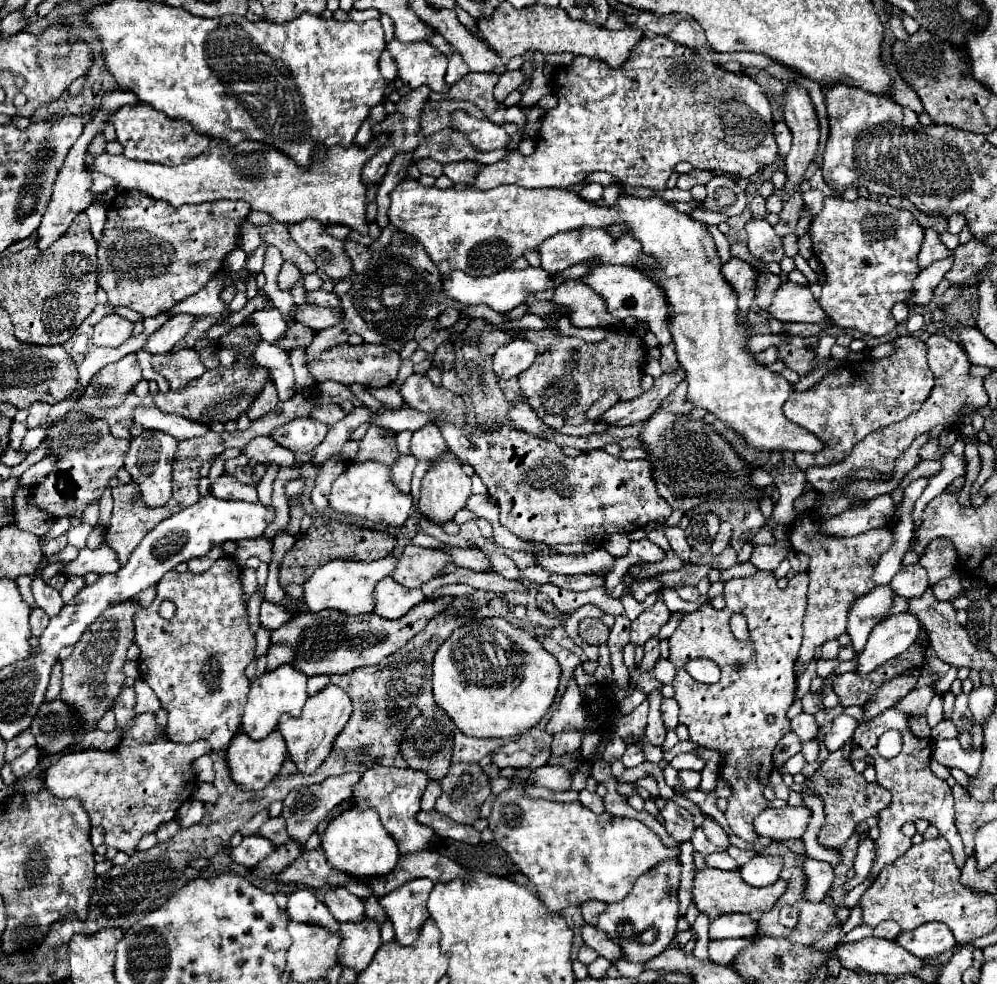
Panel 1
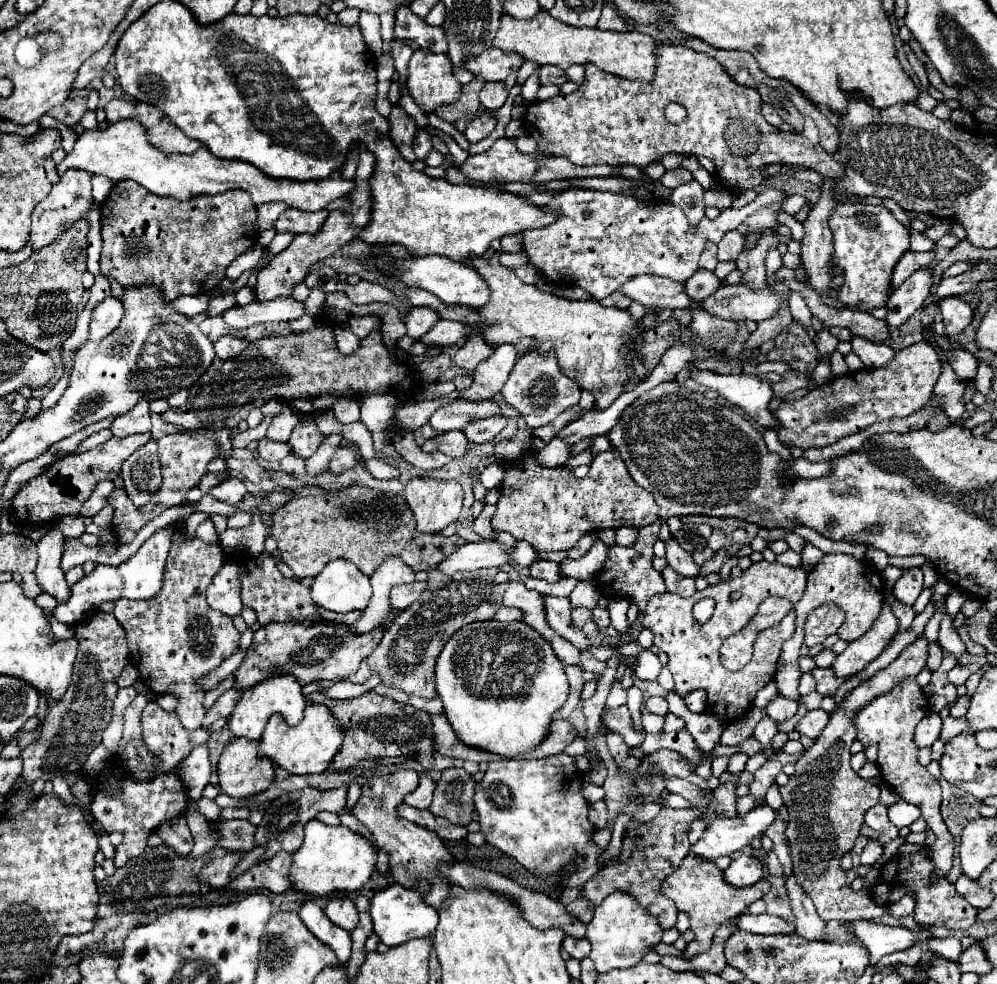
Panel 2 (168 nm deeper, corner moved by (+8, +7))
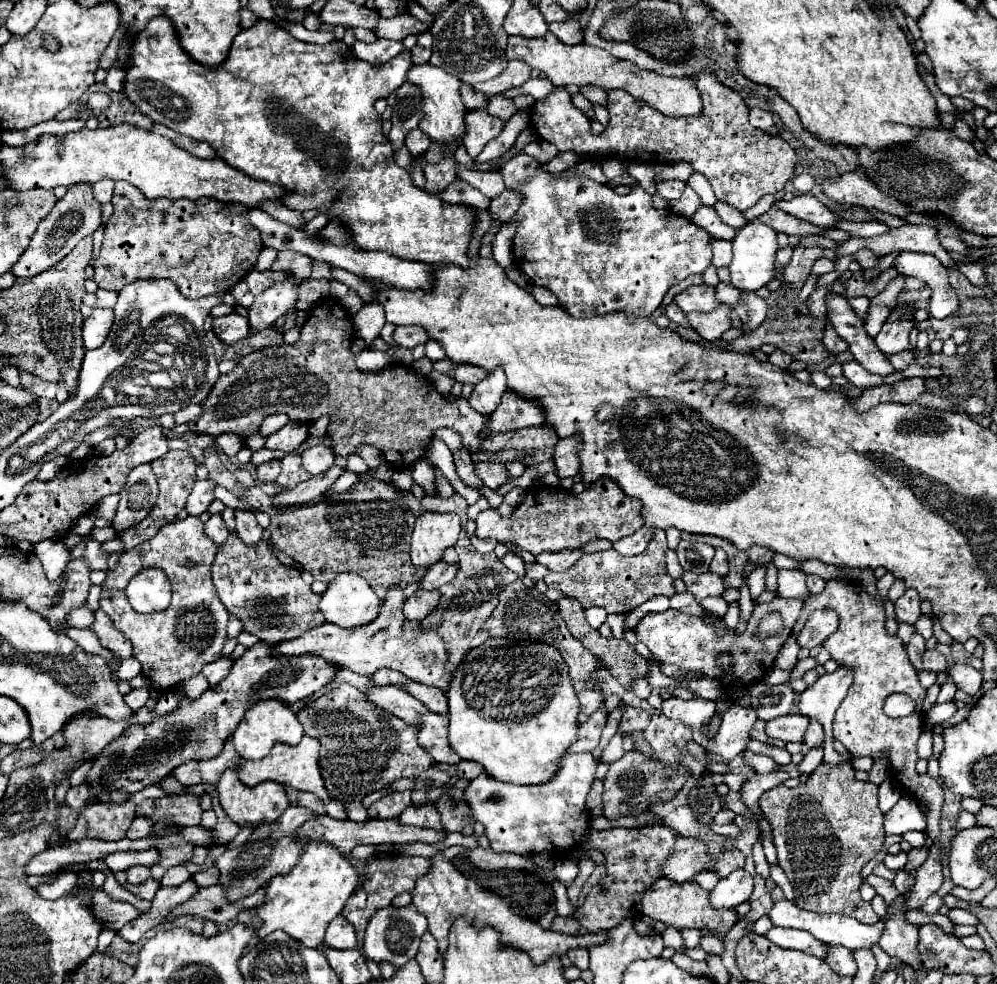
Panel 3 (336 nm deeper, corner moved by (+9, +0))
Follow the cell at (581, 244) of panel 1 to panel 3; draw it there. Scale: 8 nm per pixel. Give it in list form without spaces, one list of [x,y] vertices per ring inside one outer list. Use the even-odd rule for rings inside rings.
[[[526,153],[506,161],[500,173],[508,189],[524,195],[524,201],[514,215],[518,221],[512,247],[514,265],[522,269],[534,285],[550,289],[558,297],[560,307],[564,307],[572,317],[592,317],[618,309],[638,317],[648,317],[658,309],[672,285],[690,275],[704,273],[706,267],[712,265],[714,237],[670,209],[654,209],[650,195],[642,187],[630,189],[628,195],[616,195],[610,187],[592,179],[574,177],[570,181],[560,181],[538,171],[538,161]]]

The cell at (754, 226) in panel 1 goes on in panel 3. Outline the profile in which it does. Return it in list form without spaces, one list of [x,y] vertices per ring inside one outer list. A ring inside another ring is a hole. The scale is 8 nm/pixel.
[[[740,291],[740,303],[734,307],[734,311],[742,319],[744,331],[754,331],[766,319],[768,305],[766,299],[758,297],[756,291]]]

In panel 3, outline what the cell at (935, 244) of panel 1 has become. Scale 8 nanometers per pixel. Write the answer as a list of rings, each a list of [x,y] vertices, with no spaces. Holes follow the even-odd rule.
[[[898,275],[896,279],[892,279],[892,281],[884,287],[884,291],[880,291],[880,293],[870,301],[870,311],[868,311],[868,317],[866,317],[866,321],[864,321],[864,327],[866,327],[866,331],[868,331],[870,337],[876,337],[876,335],[878,335],[878,331],[880,331],[884,319],[886,319],[888,313],[898,305],[898,295],[902,293],[906,279],[908,279],[908,277]]]

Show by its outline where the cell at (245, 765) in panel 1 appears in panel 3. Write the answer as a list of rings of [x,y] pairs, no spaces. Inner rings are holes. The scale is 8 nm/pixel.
[[[228,767],[228,771],[222,773],[220,781],[218,781],[218,797],[220,797],[220,805],[226,811],[226,815],[230,819],[234,819],[234,823],[240,823],[240,827],[244,825],[260,825],[260,823],[272,823],[272,819],[278,819],[284,809],[290,805],[284,787],[280,783],[272,783],[272,781],[262,781],[256,787],[248,787],[244,783],[240,783],[238,779],[238,767]]]

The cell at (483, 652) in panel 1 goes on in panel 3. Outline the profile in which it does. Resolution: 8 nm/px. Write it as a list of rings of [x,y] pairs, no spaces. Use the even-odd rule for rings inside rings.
[[[490,637],[486,643],[464,655],[450,681],[446,697],[450,747],[462,759],[480,763],[488,775],[500,781],[516,785],[536,785],[548,781],[556,771],[556,759],[568,749],[570,743],[576,741],[580,703],[576,699],[572,679],[568,677],[568,665],[548,643]]]

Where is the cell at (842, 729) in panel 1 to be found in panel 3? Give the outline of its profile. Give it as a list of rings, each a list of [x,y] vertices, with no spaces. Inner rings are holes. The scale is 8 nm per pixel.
[[[782,715],[780,719],[772,719],[772,723],[766,723],[766,733],[772,739],[782,739],[786,741],[804,741],[806,729],[808,729],[810,719],[804,715]]]

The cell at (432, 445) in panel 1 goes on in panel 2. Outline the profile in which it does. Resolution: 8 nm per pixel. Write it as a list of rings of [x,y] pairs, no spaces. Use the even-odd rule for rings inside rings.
[[[451,430],[451,432],[443,432],[437,438],[427,440],[423,446],[423,452],[435,452],[441,450],[451,458],[465,458],[465,454],[469,452],[469,442],[465,438],[463,432],[459,430]]]

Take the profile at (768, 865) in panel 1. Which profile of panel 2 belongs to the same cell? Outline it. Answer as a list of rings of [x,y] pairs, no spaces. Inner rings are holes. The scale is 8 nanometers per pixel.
[[[739,856],[737,860],[733,860],[729,864],[729,868],[723,872],[725,882],[735,886],[735,888],[745,888],[745,886],[753,886],[755,882],[761,880],[763,870],[761,870],[761,862],[755,856]]]

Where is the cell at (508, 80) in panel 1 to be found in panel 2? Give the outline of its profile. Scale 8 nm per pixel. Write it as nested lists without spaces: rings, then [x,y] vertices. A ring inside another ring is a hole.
[[[509,74],[503,82],[489,82],[489,84],[485,84],[481,94],[479,94],[481,108],[499,110],[505,104],[505,100],[509,96],[509,90],[515,86],[515,82],[517,82],[517,76]]]

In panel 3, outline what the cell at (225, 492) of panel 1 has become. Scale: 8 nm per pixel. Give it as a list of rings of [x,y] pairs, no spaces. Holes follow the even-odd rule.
[[[236,509],[234,517],[236,517],[236,533],[238,533],[238,537],[246,545],[256,545],[260,541],[262,533],[260,533],[260,525],[258,525],[254,513],[248,511],[248,509],[244,509],[244,511]]]

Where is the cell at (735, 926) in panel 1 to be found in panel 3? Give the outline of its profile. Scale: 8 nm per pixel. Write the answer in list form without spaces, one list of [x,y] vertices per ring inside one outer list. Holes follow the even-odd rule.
[[[770,927],[766,937],[778,947],[798,949],[798,951],[804,951],[808,955],[816,955],[820,959],[826,957],[826,945],[820,943],[816,937],[808,935],[808,931],[796,931],[796,929],[786,929],[786,927]]]

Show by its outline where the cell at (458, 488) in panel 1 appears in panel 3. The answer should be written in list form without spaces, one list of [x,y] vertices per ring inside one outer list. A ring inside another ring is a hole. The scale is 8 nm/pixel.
[[[424,511],[416,517],[410,557],[416,567],[428,567],[442,559],[446,547],[456,545],[460,533],[458,513],[432,513]]]

